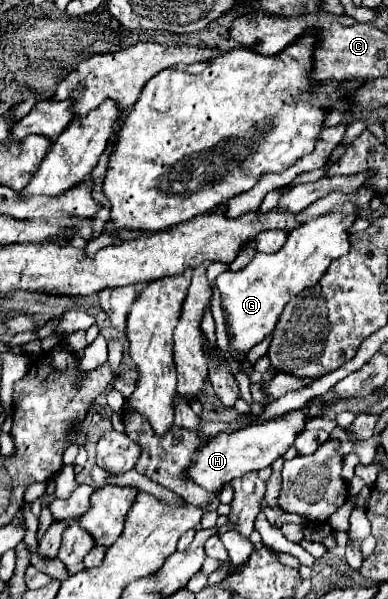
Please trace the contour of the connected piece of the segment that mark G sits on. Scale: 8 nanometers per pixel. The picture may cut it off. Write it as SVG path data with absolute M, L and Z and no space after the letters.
M362 191L344 195L332 193L312 203L296 215L303 225L290 229L284 247L278 253L256 257L240 271L224 271L218 275L216 285L222 293L222 307L228 311L230 331L234 333L232 347L240 353L248 353L264 335L272 333L284 307L306 287L314 287L326 273L330 263L350 251L350 227L358 219L360 209L368 209L370 197Z

